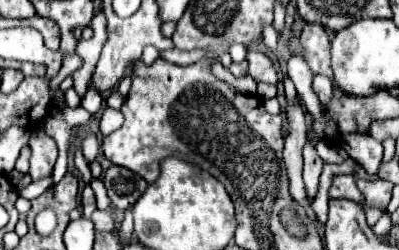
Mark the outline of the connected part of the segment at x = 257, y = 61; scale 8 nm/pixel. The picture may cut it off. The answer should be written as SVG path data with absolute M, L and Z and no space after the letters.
M249 50L247 52L247 74L255 80L255 82L267 82L267 84L277 84L279 82L279 76L277 76L277 70L271 62L269 56L265 56L263 52L257 52L257 50Z

